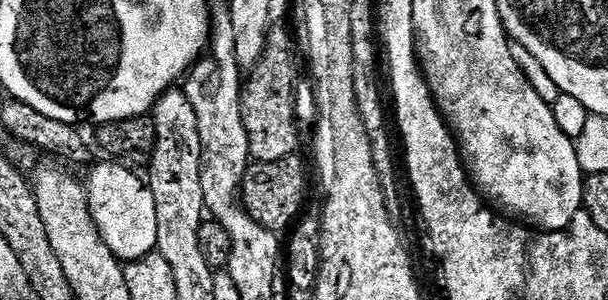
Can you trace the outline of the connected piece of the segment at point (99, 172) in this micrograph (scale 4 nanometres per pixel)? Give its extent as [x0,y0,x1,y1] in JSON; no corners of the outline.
[86,163,158,263]

